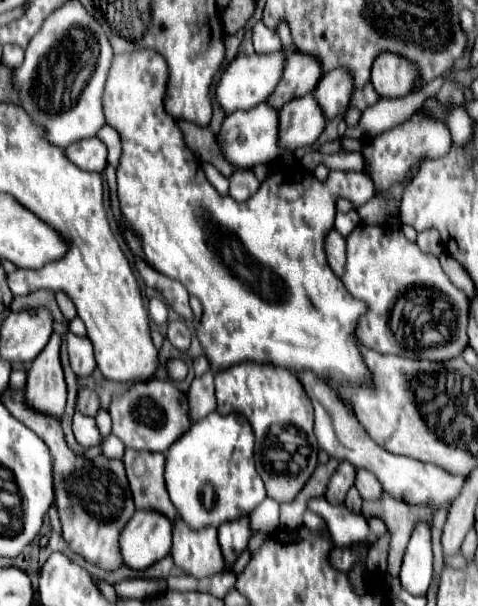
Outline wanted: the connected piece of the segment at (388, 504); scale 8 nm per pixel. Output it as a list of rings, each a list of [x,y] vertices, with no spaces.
[[[383,493],[381,501],[365,501],[363,515],[375,515],[385,521],[391,531],[391,549],[389,549],[389,567],[391,575],[399,575],[401,559],[407,549],[407,541],[411,537],[411,529],[420,521],[431,520],[431,509],[427,505],[407,505],[393,501],[387,493]]]

